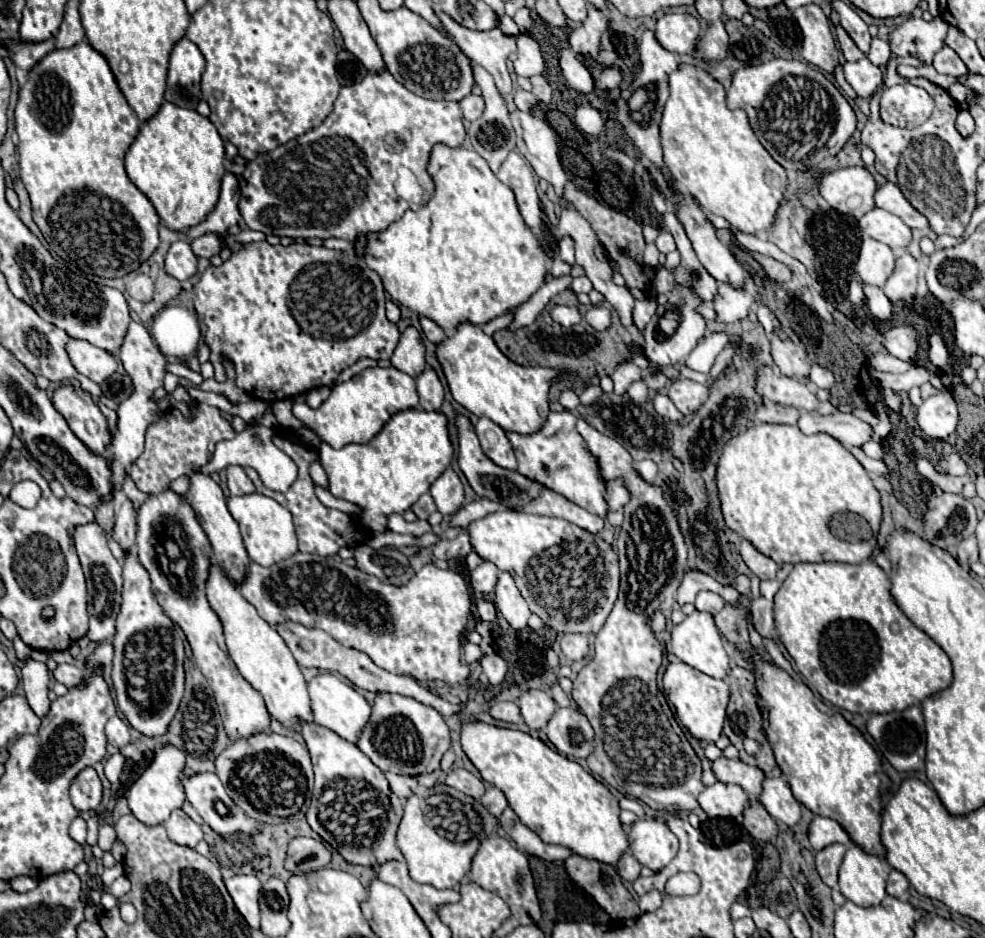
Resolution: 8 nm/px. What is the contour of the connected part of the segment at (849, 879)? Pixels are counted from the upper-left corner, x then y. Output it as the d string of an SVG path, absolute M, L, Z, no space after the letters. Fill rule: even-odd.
M854 844L846 850L840 866L840 892L858 906L876 906L886 896L890 870L884 858L868 854Z

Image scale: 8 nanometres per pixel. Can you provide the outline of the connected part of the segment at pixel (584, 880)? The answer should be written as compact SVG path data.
M572 854L566 860L566 874L576 886L590 894L596 904L606 910L614 920L640 916L638 902L624 888L622 878L612 866Z

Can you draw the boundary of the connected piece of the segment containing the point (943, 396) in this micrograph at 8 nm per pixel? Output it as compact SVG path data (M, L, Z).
M948 388L940 390L938 394L924 400L924 404L918 408L918 426L930 436L938 440L948 440L958 422L956 402L952 398L952 392Z

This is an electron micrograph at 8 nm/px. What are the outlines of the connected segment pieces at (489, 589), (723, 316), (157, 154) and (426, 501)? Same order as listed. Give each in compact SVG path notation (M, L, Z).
M482 562L482 564L472 572L470 584L472 584L474 592L492 594L492 592L494 592L494 586L496 586L496 580L498 580L498 568L496 568L492 562Z
M750 274L744 276L744 286L734 288L732 284L720 284L720 292L714 300L714 310L718 314L718 322L738 322L744 320L752 308L752 304L758 300L758 286L750 278Z
M164 102L160 110L146 122L140 124L140 132L134 138L130 150L126 152L126 172L128 178L136 184L138 190L142 190L150 202L154 204L160 220L172 228L172 230L188 230L190 226L196 226L208 212L216 206L218 194L220 194L220 180L224 176L224 142L220 142L220 134L214 128L214 124L200 116L196 110L180 108L172 102Z
M422 494L422 496L418 498L418 502L412 506L412 510L414 510L414 514L416 514L420 520L426 520L426 518L436 510L436 504L434 504L434 500L432 500L430 494Z

